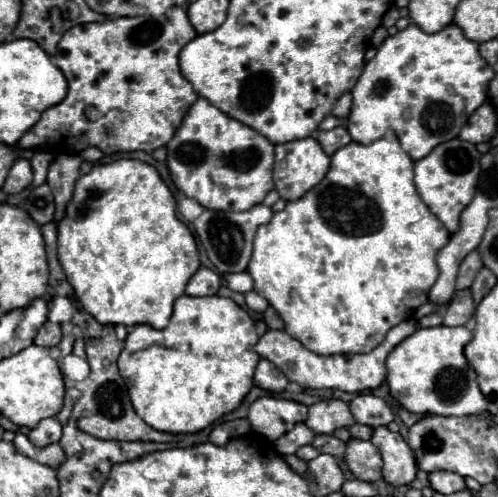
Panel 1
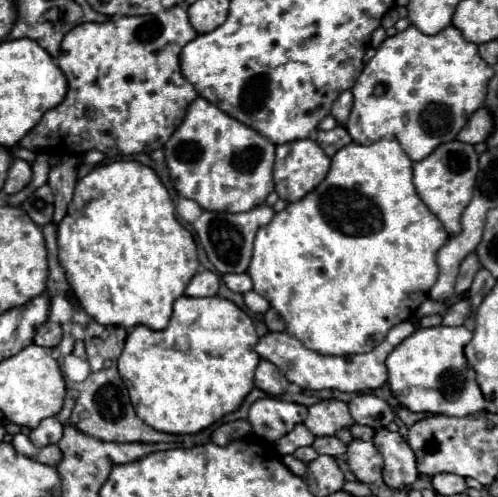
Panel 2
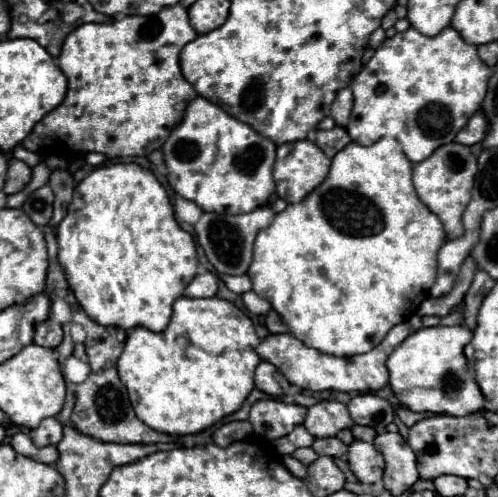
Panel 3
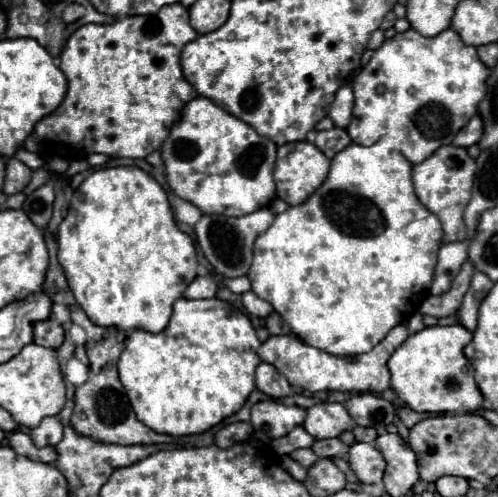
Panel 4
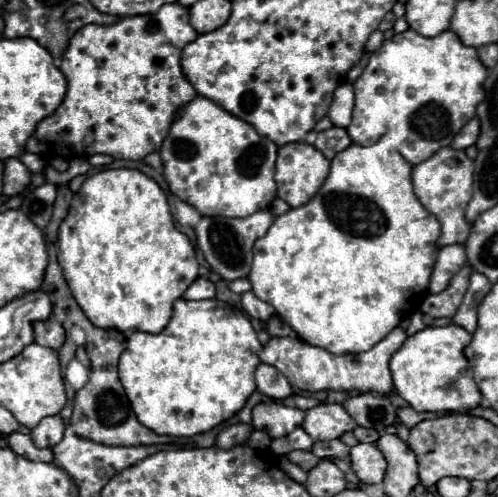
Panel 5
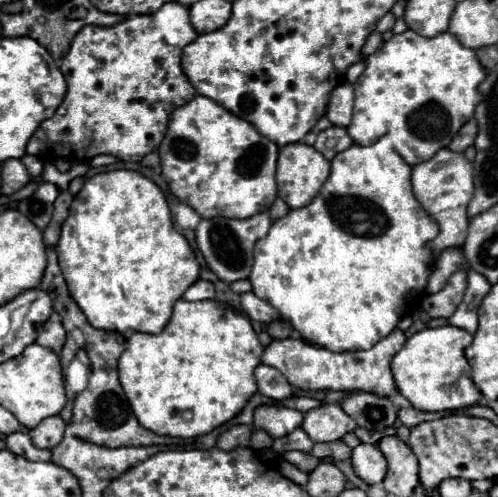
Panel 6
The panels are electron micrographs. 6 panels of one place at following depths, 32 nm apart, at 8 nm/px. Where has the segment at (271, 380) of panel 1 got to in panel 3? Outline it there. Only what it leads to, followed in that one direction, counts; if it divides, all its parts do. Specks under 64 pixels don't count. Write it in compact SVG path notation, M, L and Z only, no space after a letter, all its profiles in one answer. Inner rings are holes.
M260 362L256 368L256 388L266 392L268 396L280 398L288 392L290 384L288 380L276 370L276 366L268 364L268 362Z

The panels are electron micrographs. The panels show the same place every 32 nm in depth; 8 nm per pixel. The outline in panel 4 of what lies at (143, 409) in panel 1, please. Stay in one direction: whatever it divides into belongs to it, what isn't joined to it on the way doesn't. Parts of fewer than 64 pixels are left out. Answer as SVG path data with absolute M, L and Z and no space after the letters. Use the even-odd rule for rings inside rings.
M178 298L174 304L174 314L170 324L160 332L144 332L134 330L128 340L126 348L118 360L120 382L126 388L128 400L142 424L152 428L158 434L170 436L190 436L210 430L212 426L220 424L234 412L238 412L246 398L256 388L254 384L254 370L260 364L256 350L260 348L260 340L252 322L246 314L242 314L232 304L210 298L210 300L188 300Z

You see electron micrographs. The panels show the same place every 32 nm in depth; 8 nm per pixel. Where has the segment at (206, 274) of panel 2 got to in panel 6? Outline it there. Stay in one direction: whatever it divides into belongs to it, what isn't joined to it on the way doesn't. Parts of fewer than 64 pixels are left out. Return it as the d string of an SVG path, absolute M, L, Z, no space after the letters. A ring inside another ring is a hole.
M196 280L196 282L186 290L186 294L184 294L182 298L184 298L184 300L188 300L188 302L212 300L212 298L214 298L214 286L212 286L212 282Z

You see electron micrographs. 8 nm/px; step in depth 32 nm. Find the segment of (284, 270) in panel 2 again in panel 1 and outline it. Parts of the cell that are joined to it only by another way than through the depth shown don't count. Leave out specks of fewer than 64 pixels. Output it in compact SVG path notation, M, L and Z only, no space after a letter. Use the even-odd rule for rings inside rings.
M384 136L368 146L350 142L332 156L328 174L316 188L312 188L312 192L306 192L300 200L288 202L282 212L276 212L268 224L258 228L256 238L254 238L254 254L248 264L248 274L254 280L254 290L260 296L264 296L270 302L270 306L274 306L278 310L278 314L282 316L282 320L286 324L286 332L290 336L296 336L296 340L300 340L308 350L312 350L316 354L324 354L324 356L360 354L360 352L370 352L372 348L376 348L384 340L384 336L390 328L394 328L396 324L414 316L414 310L426 300L424 294L428 294L428 290L432 288L432 284L438 278L436 254L448 242L448 238L450 238L450 232L442 226L442 222L428 210L428 206L418 196L418 192L414 188L414 162L402 150L402 146L398 146L396 138Z

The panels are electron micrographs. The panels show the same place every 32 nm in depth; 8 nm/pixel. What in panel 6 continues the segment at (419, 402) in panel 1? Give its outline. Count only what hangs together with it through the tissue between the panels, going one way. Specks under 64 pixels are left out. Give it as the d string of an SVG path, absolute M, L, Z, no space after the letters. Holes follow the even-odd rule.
M452 326L424 328L412 334L392 360L392 372L400 394L406 396L414 408L424 412L460 410L478 404L480 390L472 384L470 366L464 356L464 350L470 342L472 334Z

